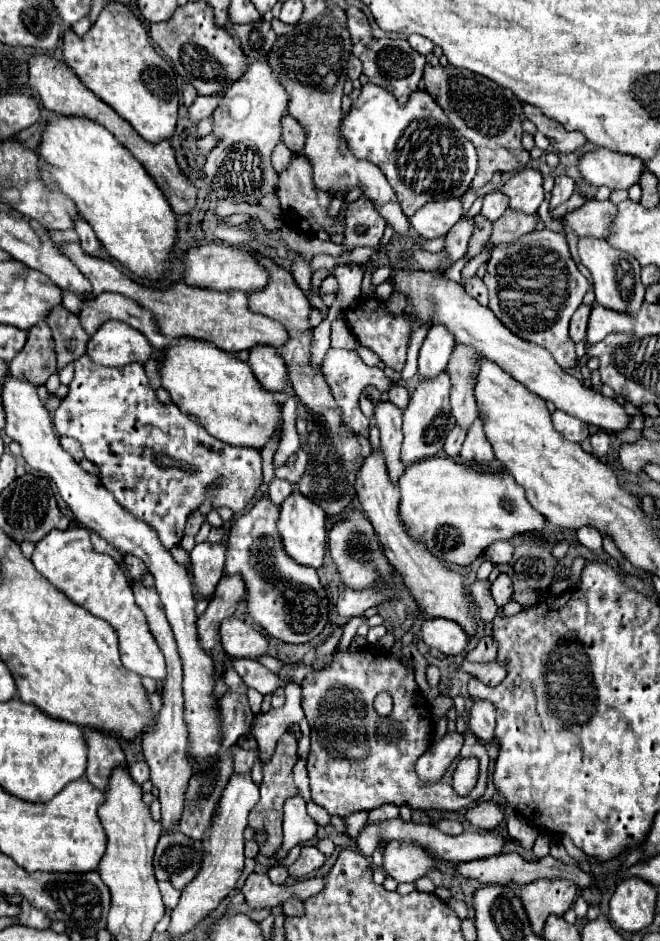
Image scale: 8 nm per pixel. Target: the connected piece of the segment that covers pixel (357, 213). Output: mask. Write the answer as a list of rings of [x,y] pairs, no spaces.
[[[360,196],[346,210],[346,238],[344,244],[348,250],[358,246],[378,246],[384,234],[386,220],[376,212],[374,204]]]

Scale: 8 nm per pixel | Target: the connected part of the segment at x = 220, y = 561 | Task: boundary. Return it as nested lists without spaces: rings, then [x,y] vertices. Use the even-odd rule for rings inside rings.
[[[202,542],[196,544],[190,552],[192,558],[192,576],[196,590],[210,598],[224,574],[224,562],[226,562],[226,542]]]

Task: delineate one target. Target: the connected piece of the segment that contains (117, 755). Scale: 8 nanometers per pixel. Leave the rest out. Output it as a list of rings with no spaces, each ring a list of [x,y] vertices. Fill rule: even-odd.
[[[84,728],[86,744],[88,744],[88,770],[86,778],[102,792],[108,790],[108,778],[114,768],[126,766],[124,752],[116,740],[106,732]]]

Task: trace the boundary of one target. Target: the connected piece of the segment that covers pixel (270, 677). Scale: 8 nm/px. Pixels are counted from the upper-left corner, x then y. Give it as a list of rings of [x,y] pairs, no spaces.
[[[236,658],[232,660],[234,670],[244,678],[248,688],[256,688],[260,694],[270,694],[276,688],[282,688],[288,684],[288,680],[280,674],[274,674],[272,670],[268,670],[266,666],[262,666],[256,660],[248,660],[248,658]]]

